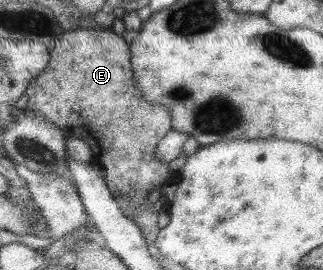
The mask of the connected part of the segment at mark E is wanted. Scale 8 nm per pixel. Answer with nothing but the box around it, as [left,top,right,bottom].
[25,26,173,245]

